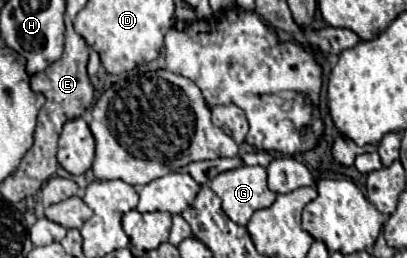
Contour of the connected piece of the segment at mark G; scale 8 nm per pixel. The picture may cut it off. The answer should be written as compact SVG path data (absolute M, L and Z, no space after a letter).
M241 166L215 176L209 188L223 200L225 214L247 226L257 210L269 208L277 198L267 186L267 172L261 166Z

